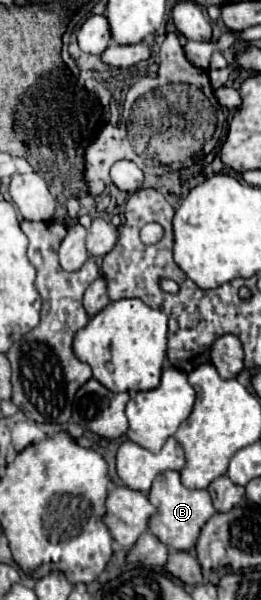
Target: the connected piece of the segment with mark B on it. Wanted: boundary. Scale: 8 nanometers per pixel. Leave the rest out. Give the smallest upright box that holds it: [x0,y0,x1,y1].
[149,471,215,551]

